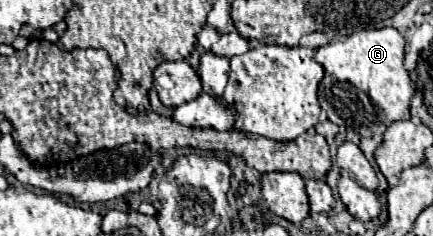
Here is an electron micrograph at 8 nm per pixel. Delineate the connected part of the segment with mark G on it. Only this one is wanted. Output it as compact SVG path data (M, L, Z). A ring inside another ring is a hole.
M396 28L360 30L346 40L332 40L316 50L314 60L324 68L318 102L330 122L352 128L362 136L374 136L384 134L392 122L410 118L408 102L414 88L404 68L404 38Z

